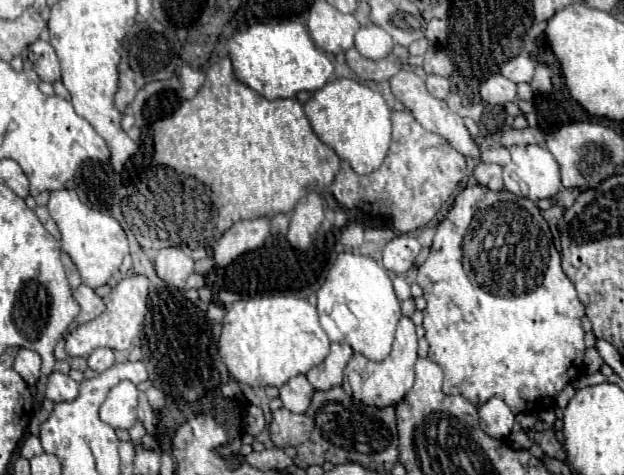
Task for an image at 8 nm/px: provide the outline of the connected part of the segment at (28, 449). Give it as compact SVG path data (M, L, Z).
M28 437L28 439L22 443L22 447L20 447L20 455L26 457L26 459L32 459L34 455L40 455L42 451L44 451L44 449L42 449L38 437Z

